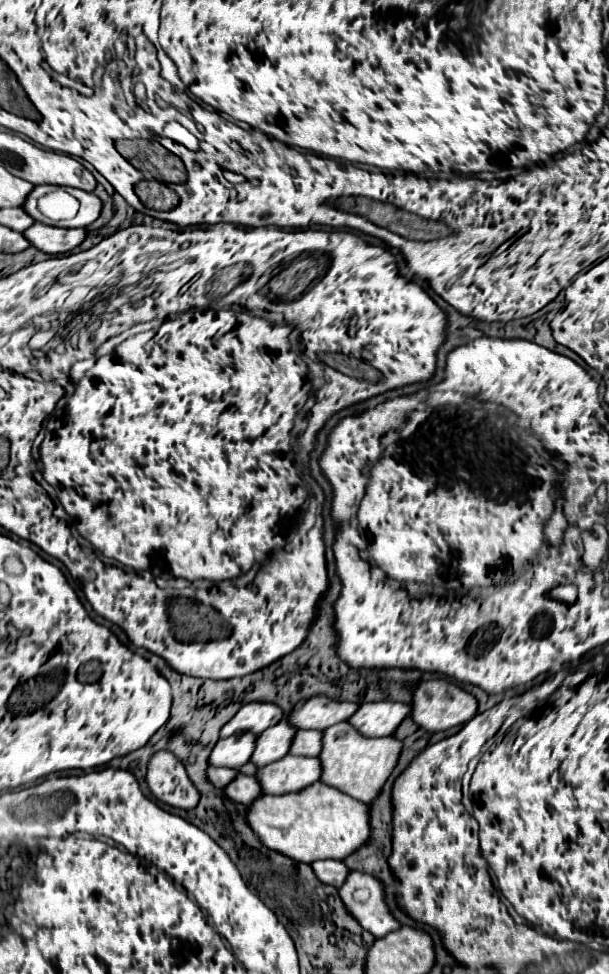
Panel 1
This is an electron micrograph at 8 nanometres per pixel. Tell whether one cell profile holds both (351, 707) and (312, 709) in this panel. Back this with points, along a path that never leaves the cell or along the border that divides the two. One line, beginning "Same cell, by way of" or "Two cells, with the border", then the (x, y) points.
Same cell, by way of (332, 710)

